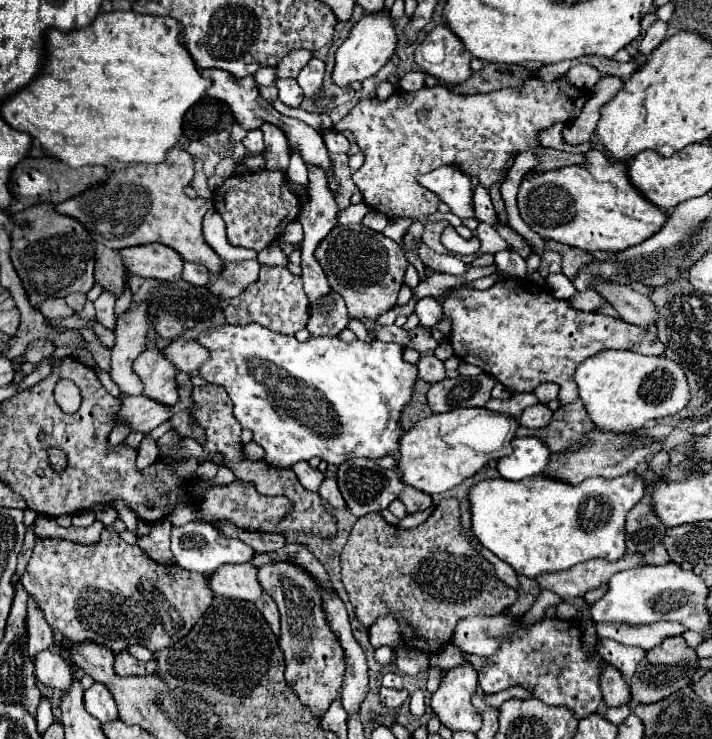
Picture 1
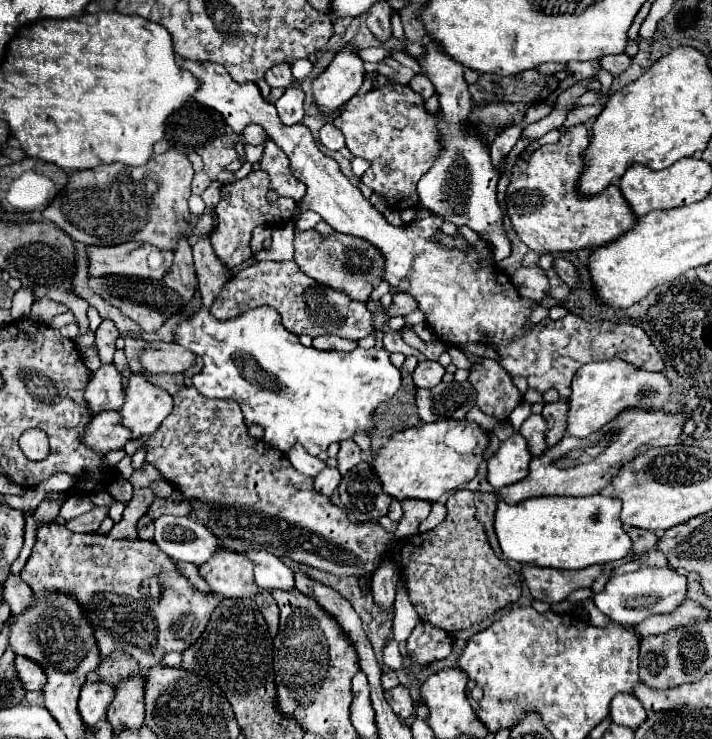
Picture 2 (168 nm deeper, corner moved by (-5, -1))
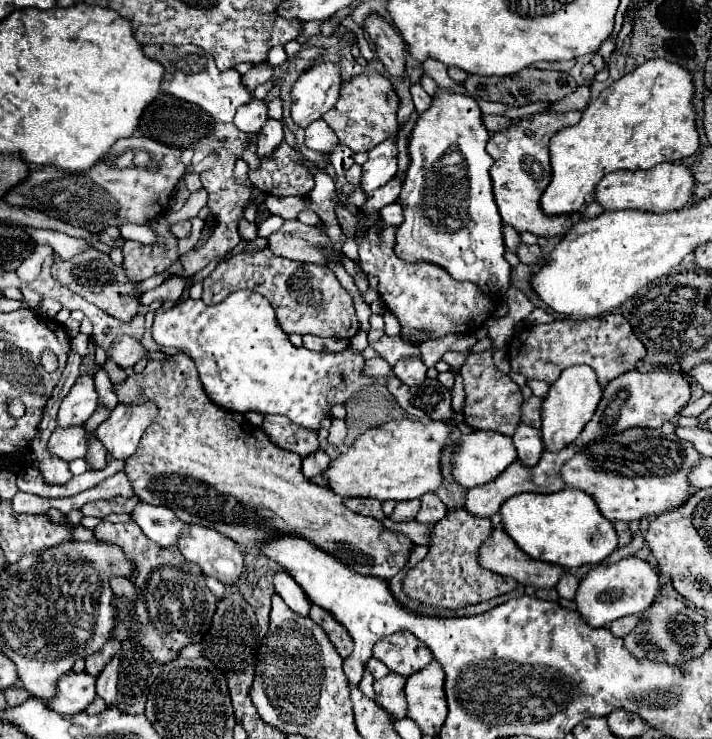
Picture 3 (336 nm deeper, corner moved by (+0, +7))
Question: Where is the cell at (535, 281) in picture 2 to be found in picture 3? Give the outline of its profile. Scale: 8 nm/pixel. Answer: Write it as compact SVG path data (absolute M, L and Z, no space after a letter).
M505 227L505 229L503 229L503 235L505 235L505 245L507 245L509 249L517 251L519 245L521 245L521 237L519 237L519 233L517 233L513 227Z

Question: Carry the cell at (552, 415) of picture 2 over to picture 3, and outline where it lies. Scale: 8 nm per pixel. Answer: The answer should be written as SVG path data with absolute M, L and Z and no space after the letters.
M529 397L523 405L521 405L521 421L531 425L531 427L541 427L541 403L543 397Z

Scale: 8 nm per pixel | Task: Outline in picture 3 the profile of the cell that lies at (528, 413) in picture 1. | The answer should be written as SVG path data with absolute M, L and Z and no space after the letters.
M521 423L517 427L517 431L513 433L513 445L517 449L517 457L533 467L539 457L541 457L541 451L543 451L543 443L541 443L541 431L535 429L535 427L529 427L525 423Z

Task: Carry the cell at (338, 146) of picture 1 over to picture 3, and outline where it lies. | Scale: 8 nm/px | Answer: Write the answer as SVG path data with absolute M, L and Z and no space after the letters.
M317 119L305 129L305 145L309 149L331 153L339 145L339 139L337 139L335 131L329 129L323 119Z

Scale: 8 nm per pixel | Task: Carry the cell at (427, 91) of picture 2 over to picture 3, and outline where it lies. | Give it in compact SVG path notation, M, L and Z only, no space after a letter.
M413 83L413 85L411 85L411 97L413 97L415 109L417 109L419 113L423 113L423 111L431 105L431 97L429 97L429 93L421 87L421 83Z

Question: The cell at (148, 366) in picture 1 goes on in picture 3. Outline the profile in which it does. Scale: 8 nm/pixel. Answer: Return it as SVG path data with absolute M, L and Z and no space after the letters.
M149 401L129 403L125 407L119 403L107 421L97 427L97 439L115 459L127 459L135 453L145 427L157 417L157 405Z

